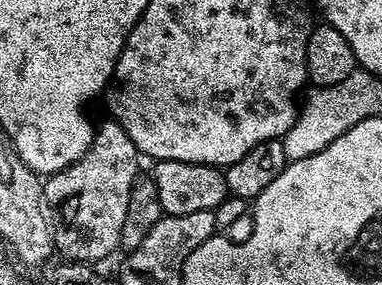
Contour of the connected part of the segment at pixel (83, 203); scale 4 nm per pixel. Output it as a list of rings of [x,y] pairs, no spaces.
[[[117,120],[109,121],[95,129],[90,151],[68,168],[61,170],[59,174],[49,175],[42,188],[44,205],[48,211],[50,228],[54,236],[55,251],[59,255],[62,253],[63,259],[72,262],[98,264],[101,258],[106,258],[114,249],[116,251],[119,249],[124,216],[128,212],[134,180],[140,174],[138,170],[140,151],[136,148],[136,144],[130,139],[128,132],[124,132],[124,128]]]

